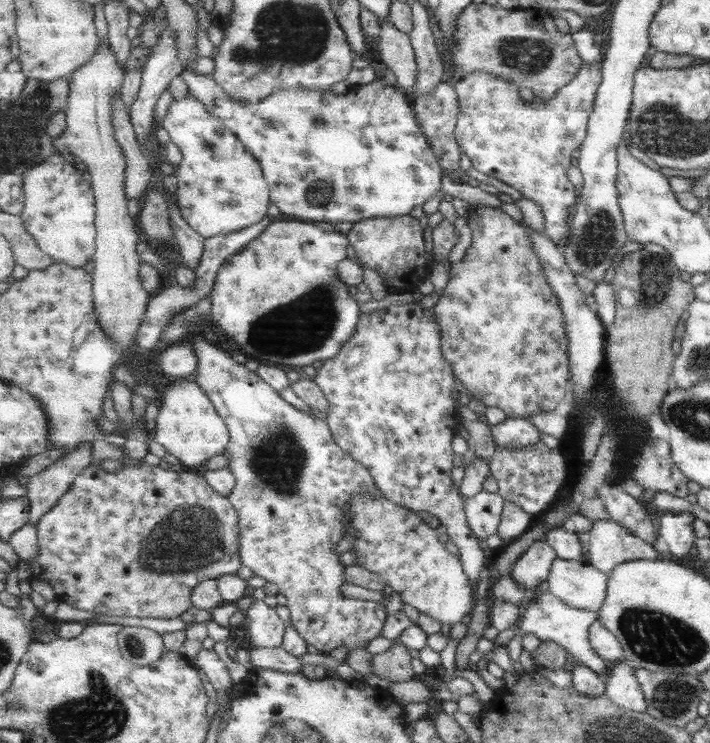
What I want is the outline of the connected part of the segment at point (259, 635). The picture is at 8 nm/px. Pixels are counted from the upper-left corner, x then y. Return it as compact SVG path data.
M260 595L247 610L246 638L250 648L281 648L286 624L276 607L267 606Z

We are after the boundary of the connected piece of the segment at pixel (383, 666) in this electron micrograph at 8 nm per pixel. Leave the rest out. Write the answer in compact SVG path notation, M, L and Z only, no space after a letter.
M398 640L389 650L375 654L371 658L373 674L389 679L390 684L418 678L414 672L412 661L409 649Z

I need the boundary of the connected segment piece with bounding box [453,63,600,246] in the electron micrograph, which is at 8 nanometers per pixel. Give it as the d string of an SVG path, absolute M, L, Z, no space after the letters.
M583 63L575 78L562 86L548 101L527 101L527 98L521 98L518 84L485 70L472 72L453 84L461 107L456 140L472 162L471 168L513 187L522 194L522 198L537 204L543 214L544 234L557 246L566 245L569 241L571 226L567 223L567 217L571 213L571 206L575 206L578 200L578 190L569 183L565 172L571 166L571 152L577 150L586 138L586 124L599 83L600 65Z

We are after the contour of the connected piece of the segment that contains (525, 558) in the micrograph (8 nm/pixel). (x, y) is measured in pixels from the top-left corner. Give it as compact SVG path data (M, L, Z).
M543 537L537 539L517 559L511 571L512 578L522 584L524 590L535 588L549 576L555 557L553 547L545 543Z

